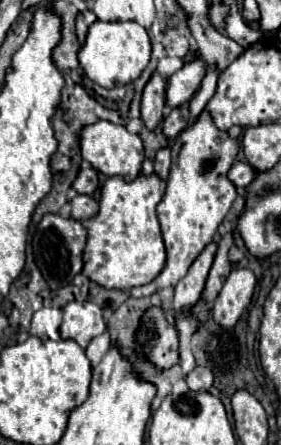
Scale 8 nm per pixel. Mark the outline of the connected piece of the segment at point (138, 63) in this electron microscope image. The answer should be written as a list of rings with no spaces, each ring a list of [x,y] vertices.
[[[95,21],[81,45],[79,65],[85,75],[101,87],[119,87],[135,81],[147,67],[151,57],[151,41],[147,29],[135,21]]]

